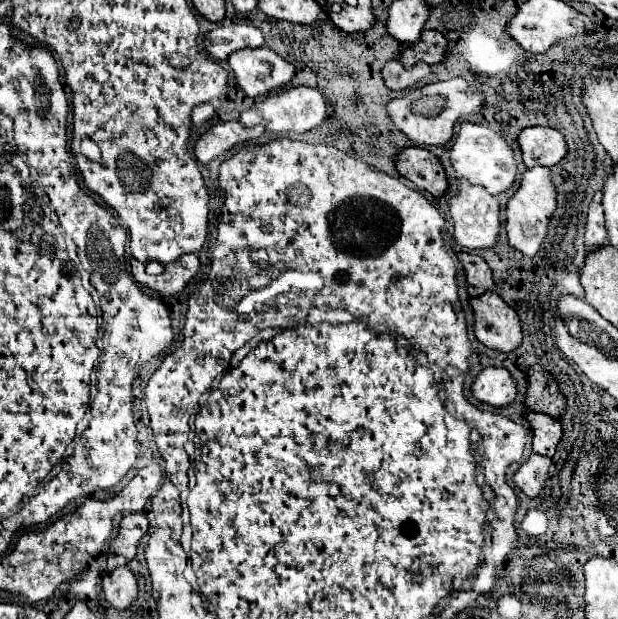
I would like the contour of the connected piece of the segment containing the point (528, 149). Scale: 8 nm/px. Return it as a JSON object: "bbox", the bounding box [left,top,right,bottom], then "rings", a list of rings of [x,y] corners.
{"bbox":[519,126,567,166],"rings":[[[531,126],[519,134],[523,162],[533,166],[557,166],[567,156],[565,136],[549,126]]]}

